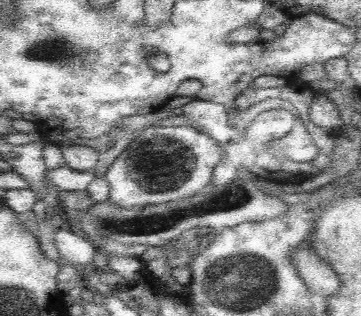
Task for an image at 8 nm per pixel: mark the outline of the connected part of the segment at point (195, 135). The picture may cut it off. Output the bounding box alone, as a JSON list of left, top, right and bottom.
[103,126,225,208]

